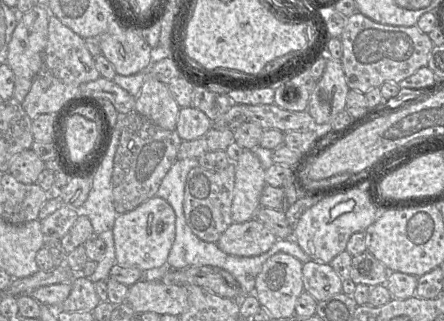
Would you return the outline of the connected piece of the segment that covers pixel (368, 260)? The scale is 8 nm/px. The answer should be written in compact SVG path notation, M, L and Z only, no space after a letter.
M368 250L352 257L350 277L353 282L369 287L386 284L389 271Z

